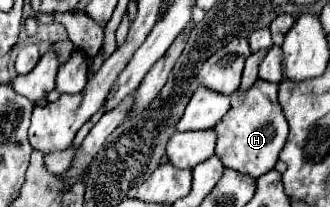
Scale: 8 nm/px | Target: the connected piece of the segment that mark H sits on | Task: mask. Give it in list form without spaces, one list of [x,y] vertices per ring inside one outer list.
[[[257,80],[245,98],[231,98],[229,114],[215,124],[217,148],[215,154],[221,158],[225,168],[249,174],[253,178],[263,176],[273,170],[277,156],[287,140],[287,120],[283,116],[281,104],[277,102],[277,84]]]

